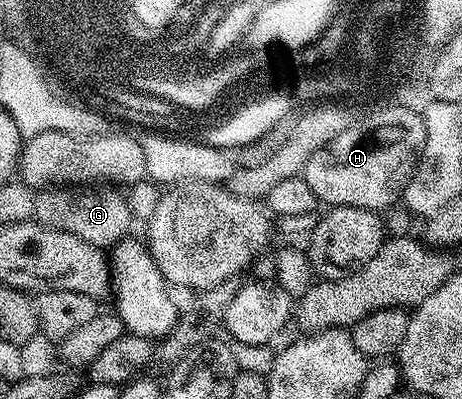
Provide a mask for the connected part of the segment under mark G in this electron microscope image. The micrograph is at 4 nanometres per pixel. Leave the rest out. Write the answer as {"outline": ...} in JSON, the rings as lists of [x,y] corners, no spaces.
{"outline":[[[43,188],[35,195],[34,221],[40,226],[48,226],[54,230],[64,230],[89,244],[100,248],[110,248],[121,239],[128,237],[127,230],[133,225],[131,209],[126,197],[115,188]]]}

